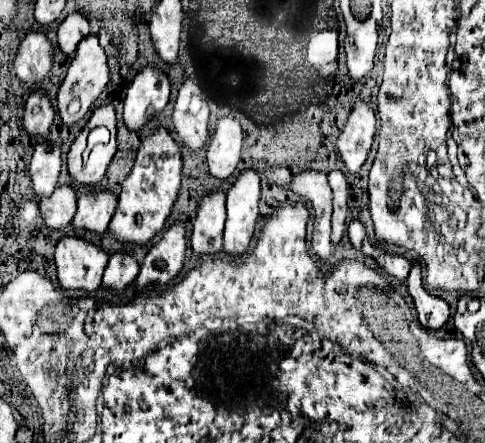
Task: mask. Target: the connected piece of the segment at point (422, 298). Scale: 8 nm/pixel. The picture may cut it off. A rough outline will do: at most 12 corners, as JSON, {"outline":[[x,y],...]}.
{"outline":[[414,262],[406,286],[424,328],[446,324],[446,300],[426,292]]}

